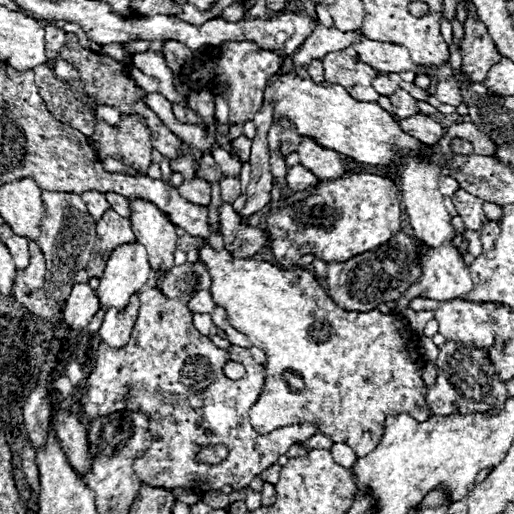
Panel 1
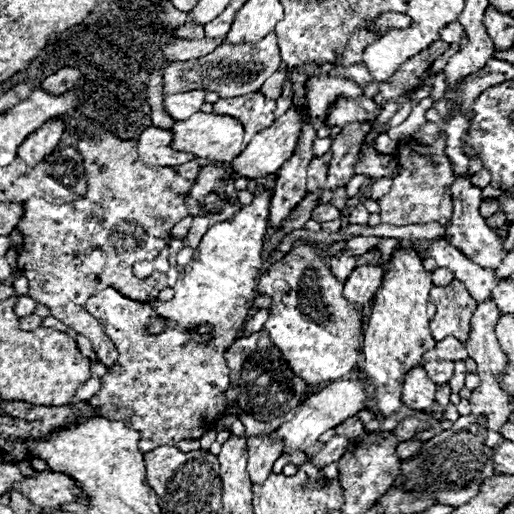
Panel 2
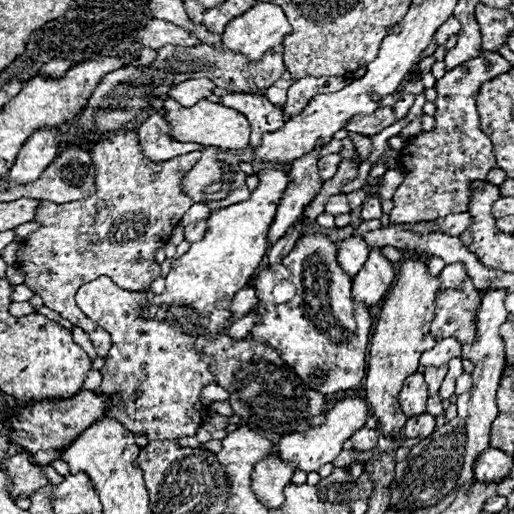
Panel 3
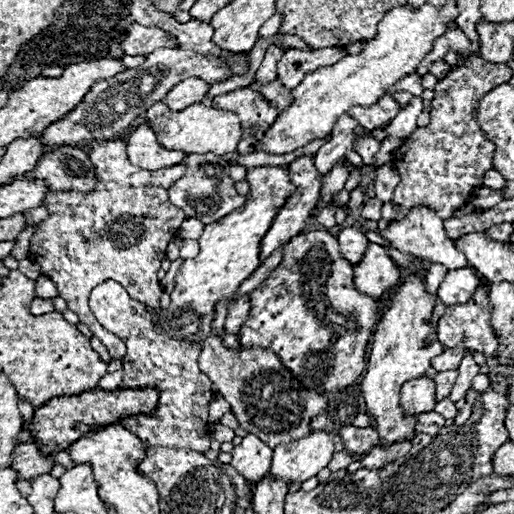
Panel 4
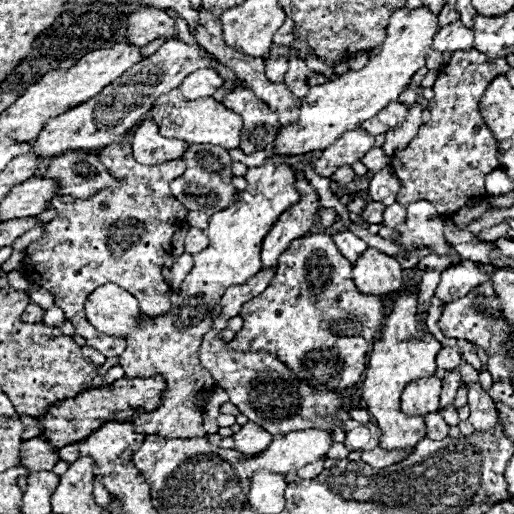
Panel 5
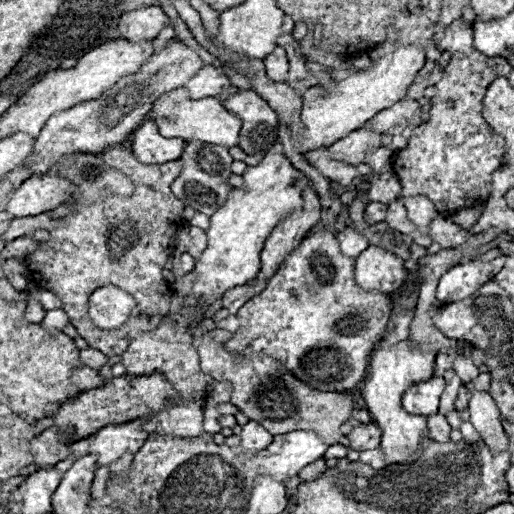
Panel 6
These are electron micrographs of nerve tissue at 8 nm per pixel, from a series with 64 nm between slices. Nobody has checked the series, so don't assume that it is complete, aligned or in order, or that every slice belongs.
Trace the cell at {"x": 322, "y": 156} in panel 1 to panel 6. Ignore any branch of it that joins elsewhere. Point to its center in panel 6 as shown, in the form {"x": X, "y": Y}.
{"x": 378, "y": 268}

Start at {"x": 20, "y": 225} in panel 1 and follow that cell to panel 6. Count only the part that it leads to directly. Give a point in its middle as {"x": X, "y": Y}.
{"x": 251, "y": 31}

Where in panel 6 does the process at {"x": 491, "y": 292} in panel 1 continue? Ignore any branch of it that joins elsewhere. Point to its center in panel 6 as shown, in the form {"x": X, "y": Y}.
{"x": 353, "y": 506}

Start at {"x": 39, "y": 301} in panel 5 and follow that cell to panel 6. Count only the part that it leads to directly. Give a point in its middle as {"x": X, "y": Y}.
{"x": 51, "y": 302}

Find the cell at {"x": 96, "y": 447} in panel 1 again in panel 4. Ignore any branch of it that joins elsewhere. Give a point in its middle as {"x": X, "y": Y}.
{"x": 69, "y": 169}

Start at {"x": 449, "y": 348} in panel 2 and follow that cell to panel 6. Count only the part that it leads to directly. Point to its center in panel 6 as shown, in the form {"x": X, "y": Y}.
{"x": 443, "y": 363}

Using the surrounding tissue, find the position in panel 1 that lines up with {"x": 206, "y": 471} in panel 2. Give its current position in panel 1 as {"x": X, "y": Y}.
{"x": 456, "y": 353}

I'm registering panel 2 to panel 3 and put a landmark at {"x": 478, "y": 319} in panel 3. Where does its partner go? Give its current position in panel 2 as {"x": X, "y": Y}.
{"x": 477, "y": 321}

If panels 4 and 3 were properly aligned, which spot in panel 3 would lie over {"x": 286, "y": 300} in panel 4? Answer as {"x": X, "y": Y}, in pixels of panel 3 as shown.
{"x": 291, "y": 305}

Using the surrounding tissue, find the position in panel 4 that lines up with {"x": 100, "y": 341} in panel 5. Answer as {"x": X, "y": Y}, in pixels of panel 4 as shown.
{"x": 105, "y": 338}

